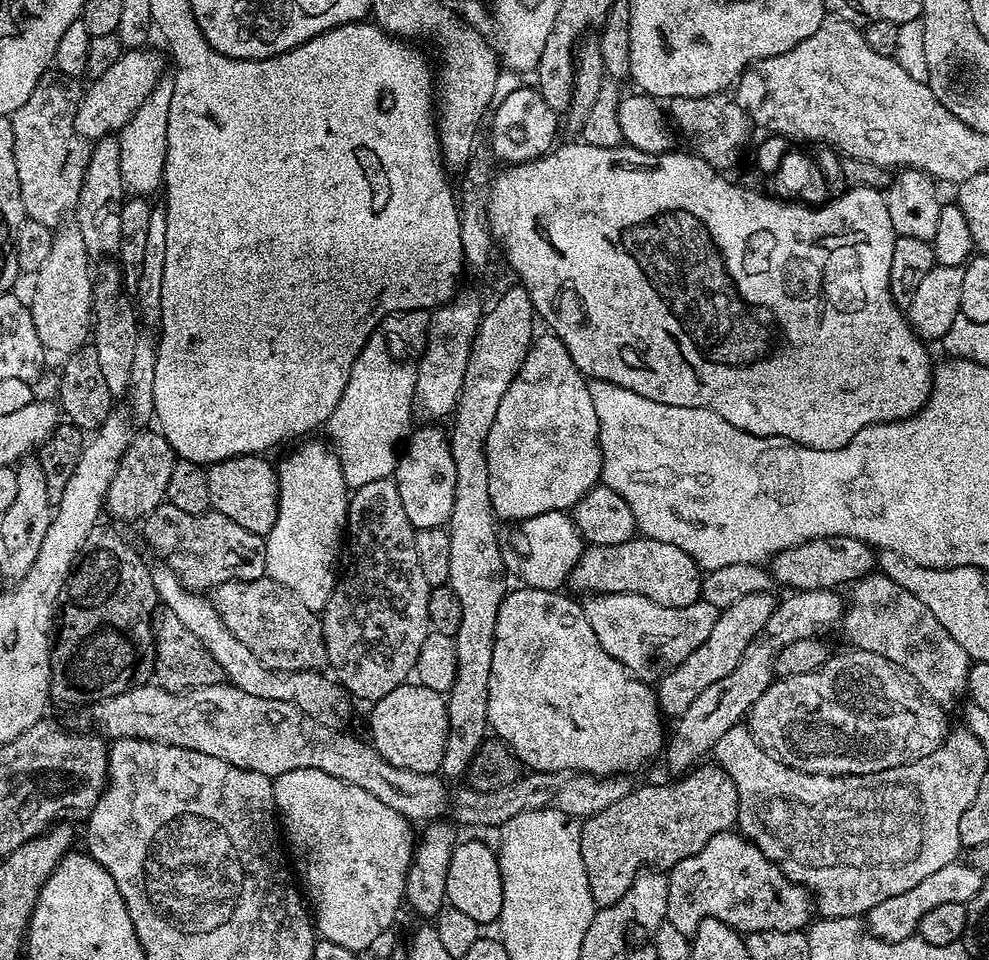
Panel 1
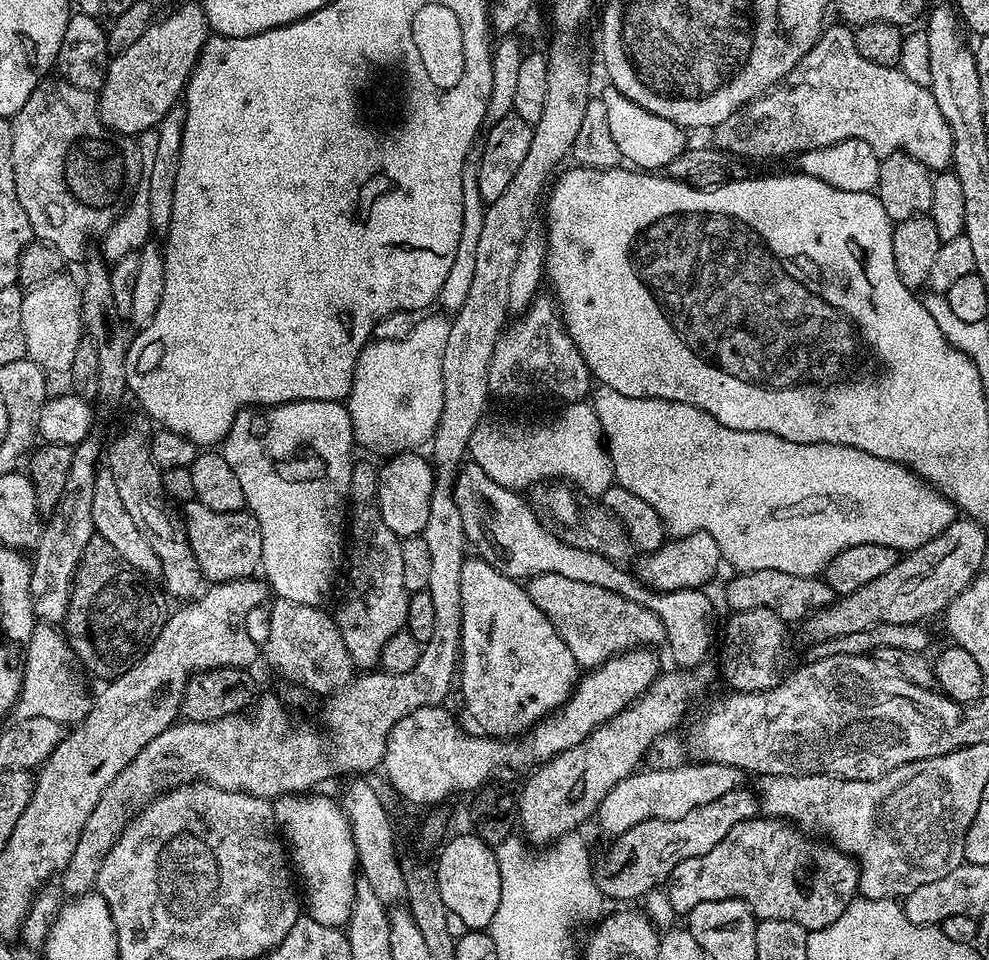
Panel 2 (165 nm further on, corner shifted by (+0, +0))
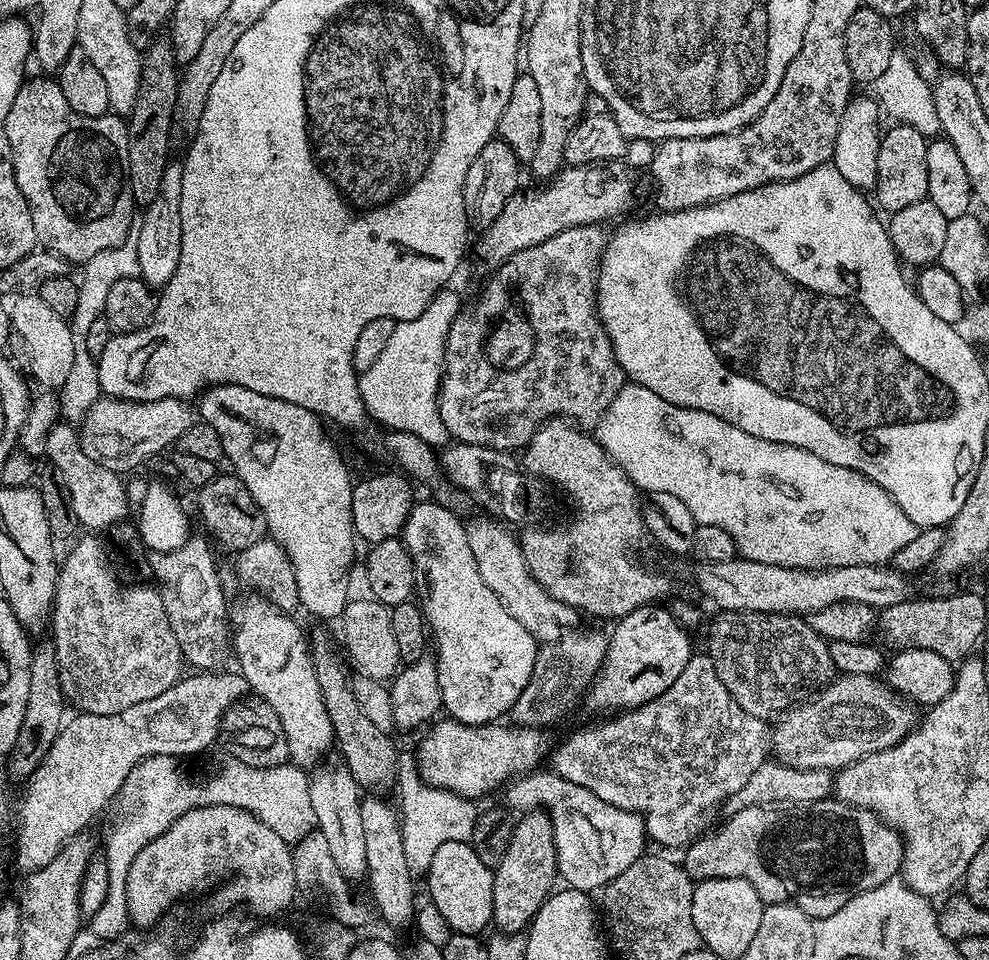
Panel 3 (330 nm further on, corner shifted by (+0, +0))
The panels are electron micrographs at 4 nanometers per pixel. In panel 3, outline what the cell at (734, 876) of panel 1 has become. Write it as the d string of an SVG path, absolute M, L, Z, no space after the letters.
M835 798L799 806L747 808L727 818L729 820L717 832L701 834L683 849L684 871L696 882L710 878L742 878L758 890L758 898L762 898L765 905L793 904L816 920L842 910L850 898L882 886L882 882L893 879L902 868L904 842L900 833L870 810Z

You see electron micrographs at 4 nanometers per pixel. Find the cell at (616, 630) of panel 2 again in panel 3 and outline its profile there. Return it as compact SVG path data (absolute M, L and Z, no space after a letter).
M495 518L484 520L468 520L464 525L466 542L470 542L470 554L474 554L474 562L478 566L478 574L482 574L482 582L494 590L494 598L506 606L506 614L510 618L518 618L526 630L537 642L557 640L562 630L573 627L578 619L576 609L558 602L535 580L526 566L526 558L522 554L517 537L511 536L509 529Z

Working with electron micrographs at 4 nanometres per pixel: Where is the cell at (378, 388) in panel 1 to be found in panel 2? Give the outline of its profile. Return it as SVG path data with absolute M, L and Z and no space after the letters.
M441 315L417 319L414 330L401 340L373 339L364 345L346 401L359 447L361 444L368 452L391 458L431 441L442 414L442 354L446 354L446 338L450 338L449 317Z

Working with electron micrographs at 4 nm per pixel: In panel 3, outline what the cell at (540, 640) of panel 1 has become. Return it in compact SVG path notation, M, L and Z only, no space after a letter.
M439 502L413 503L402 539L417 573L428 576L432 583L426 623L431 639L438 644L436 661L443 711L463 724L491 724L507 717L522 690L526 690L538 642L518 618L506 614L506 606L482 582L474 554L470 554L470 542L466 542L465 521L460 519Z

